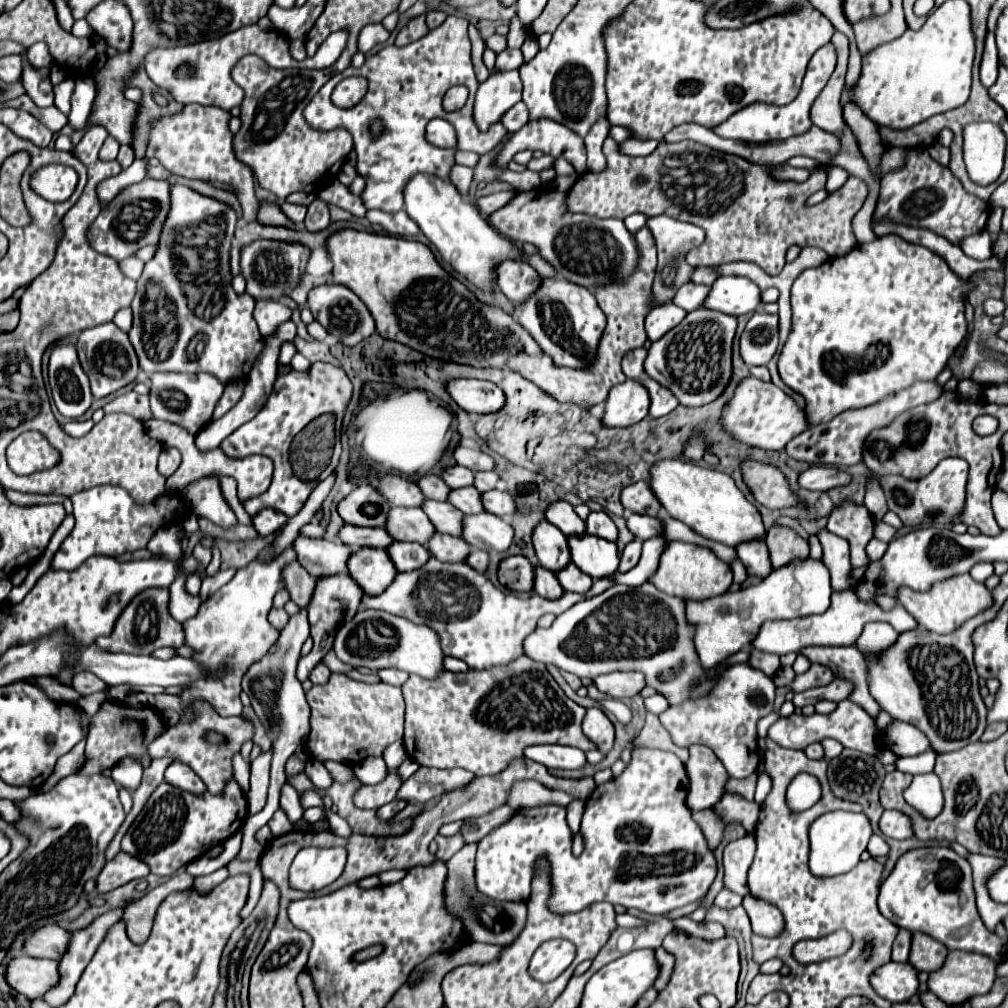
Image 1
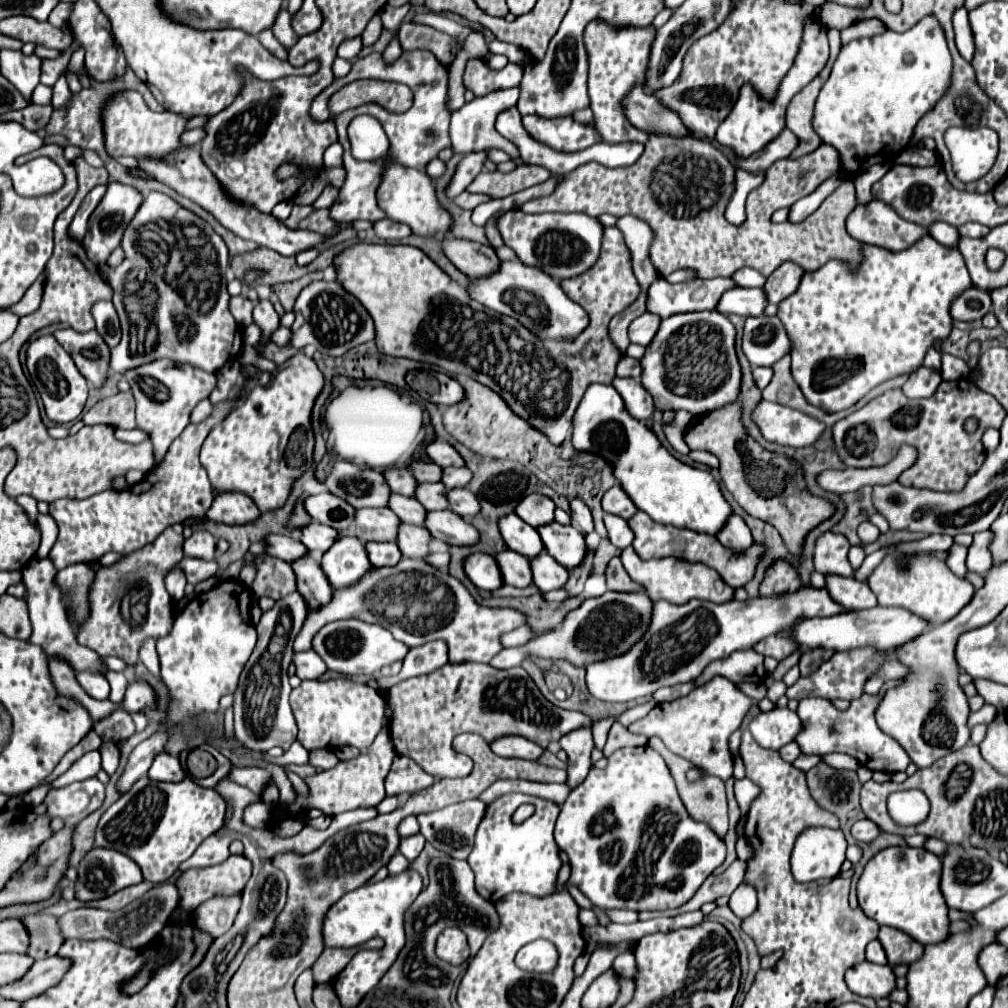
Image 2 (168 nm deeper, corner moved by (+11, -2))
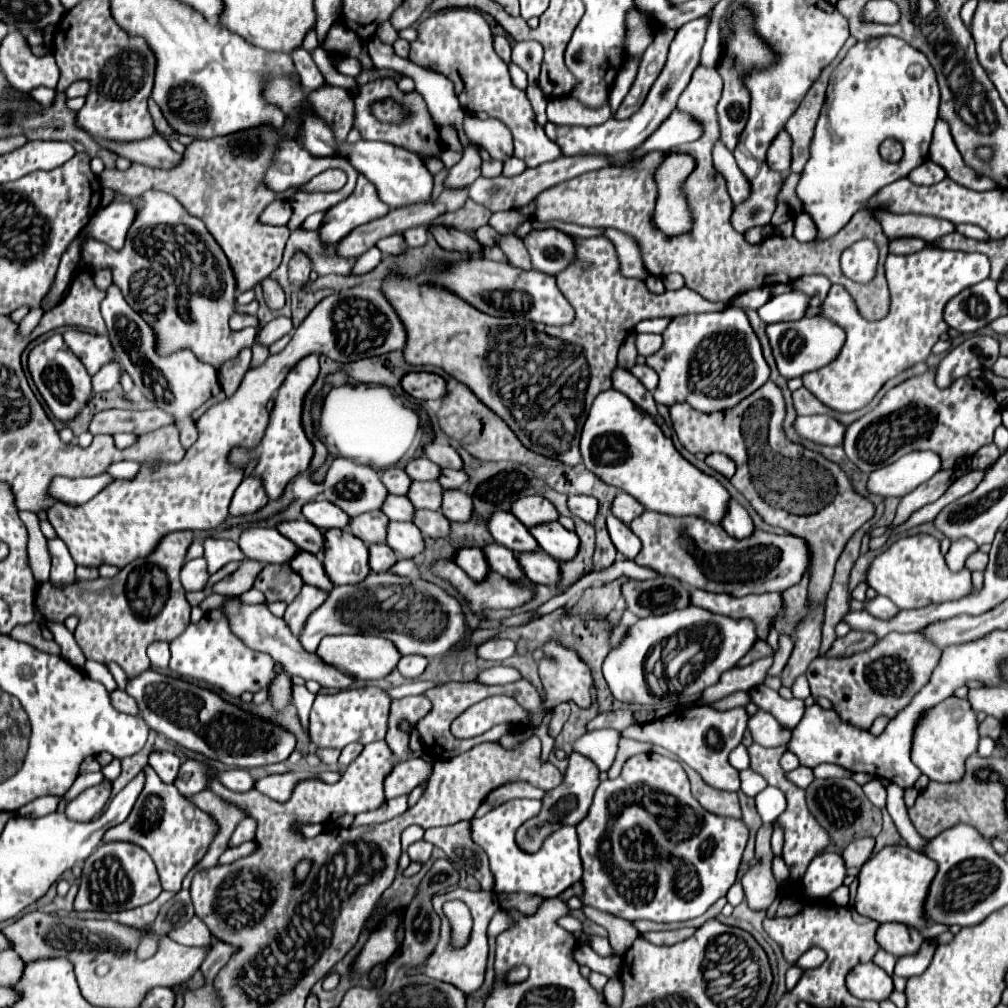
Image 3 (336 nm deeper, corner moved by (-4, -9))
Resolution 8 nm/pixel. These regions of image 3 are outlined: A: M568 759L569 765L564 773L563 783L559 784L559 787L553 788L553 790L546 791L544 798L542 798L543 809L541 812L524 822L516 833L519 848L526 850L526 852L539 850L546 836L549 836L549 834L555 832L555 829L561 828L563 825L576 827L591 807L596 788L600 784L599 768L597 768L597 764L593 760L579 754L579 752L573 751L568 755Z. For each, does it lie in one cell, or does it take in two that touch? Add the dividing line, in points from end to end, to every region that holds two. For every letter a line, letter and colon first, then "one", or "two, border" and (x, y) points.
A: one

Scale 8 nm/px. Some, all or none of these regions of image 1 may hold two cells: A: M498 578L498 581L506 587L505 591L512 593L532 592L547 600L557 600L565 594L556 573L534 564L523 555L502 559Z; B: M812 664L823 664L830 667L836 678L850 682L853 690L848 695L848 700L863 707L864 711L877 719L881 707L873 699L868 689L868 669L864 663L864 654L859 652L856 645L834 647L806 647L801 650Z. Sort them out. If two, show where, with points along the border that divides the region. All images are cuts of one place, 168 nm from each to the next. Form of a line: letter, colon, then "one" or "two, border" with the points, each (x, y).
A: two, border (536, 564), (534, 568), (533, 592)
B: one

